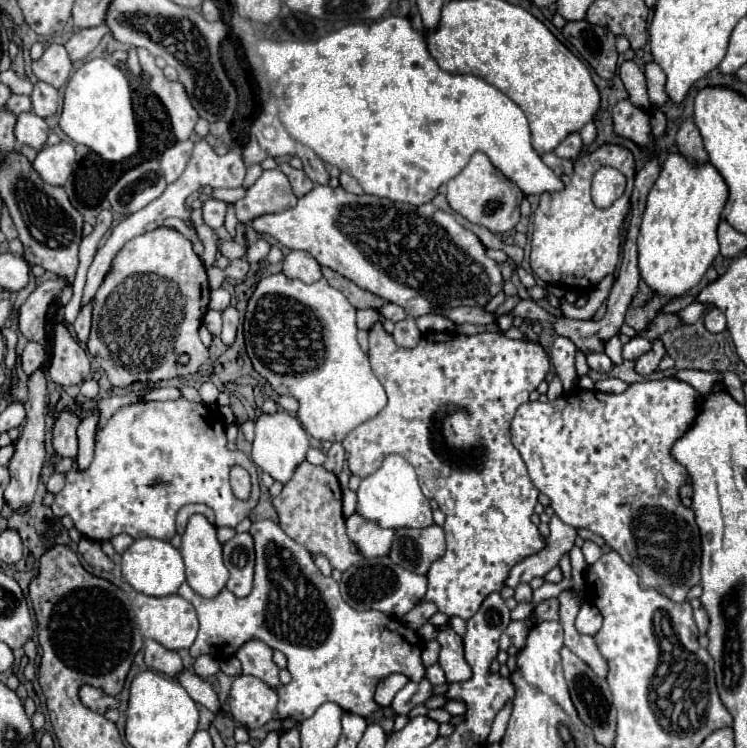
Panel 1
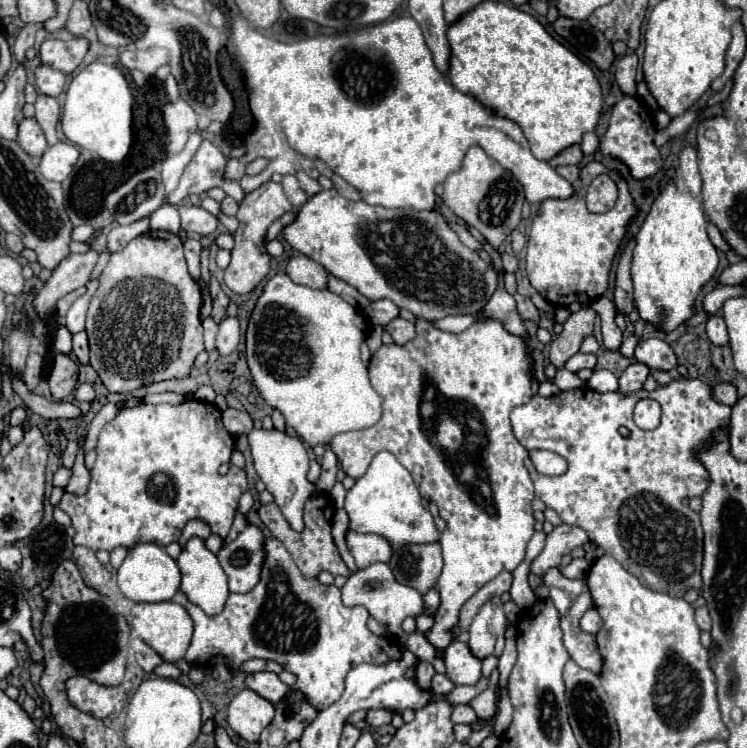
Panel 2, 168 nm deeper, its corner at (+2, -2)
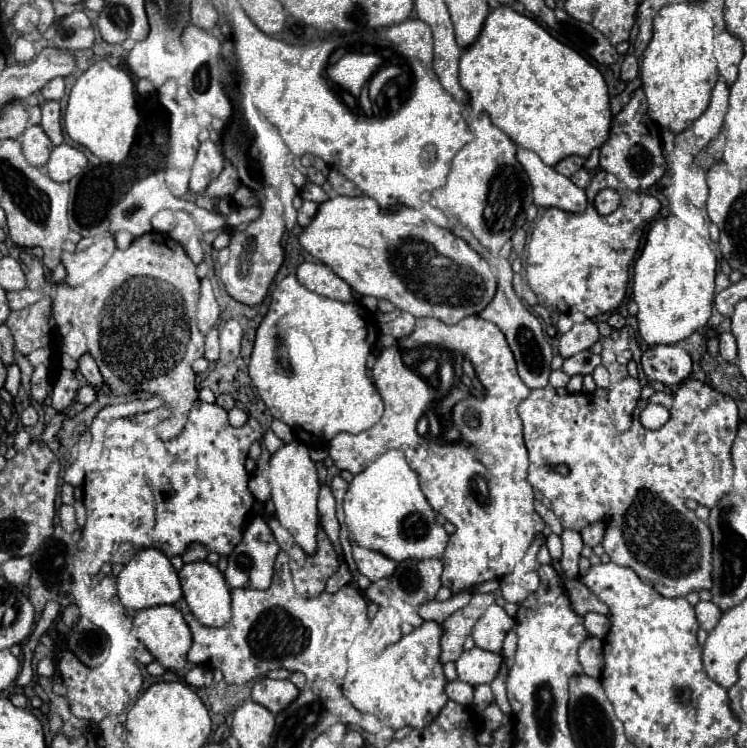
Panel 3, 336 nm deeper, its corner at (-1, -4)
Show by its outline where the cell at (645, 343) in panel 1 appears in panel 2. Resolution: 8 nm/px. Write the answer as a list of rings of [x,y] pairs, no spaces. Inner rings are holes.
[[[657,337],[639,341],[639,345],[635,347],[635,361],[645,363],[651,369],[661,369],[661,371],[669,371],[677,365],[677,359],[671,347],[663,339],[657,339]]]

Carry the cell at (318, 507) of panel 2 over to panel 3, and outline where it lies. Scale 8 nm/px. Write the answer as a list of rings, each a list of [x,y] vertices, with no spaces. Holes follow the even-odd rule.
[[[318,529],[318,547],[314,553],[302,551],[298,545],[288,549],[296,591],[304,597],[314,597],[324,591],[326,579],[338,571],[338,553],[326,531]]]

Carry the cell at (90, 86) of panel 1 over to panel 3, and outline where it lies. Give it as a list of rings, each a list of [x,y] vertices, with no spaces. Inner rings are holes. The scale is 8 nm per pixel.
[[[104,59],[86,69],[70,89],[64,111],[64,129],[74,143],[90,149],[102,163],[119,164],[128,157],[139,122],[130,75]]]

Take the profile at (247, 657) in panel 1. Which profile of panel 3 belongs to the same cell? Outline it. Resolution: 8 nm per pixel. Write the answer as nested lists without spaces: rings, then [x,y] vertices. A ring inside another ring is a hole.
[[[262,677],[252,687],[252,699],[270,709],[272,713],[282,711],[298,695],[298,687],[290,679]]]

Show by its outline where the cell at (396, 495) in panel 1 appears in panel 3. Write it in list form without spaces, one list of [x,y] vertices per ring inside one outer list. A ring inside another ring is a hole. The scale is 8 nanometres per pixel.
[[[396,449],[382,453],[362,473],[354,475],[344,497],[344,513],[352,545],[380,551],[396,561],[442,557],[448,543],[448,533],[436,521],[436,511],[424,497],[418,475],[406,463],[404,453]]]

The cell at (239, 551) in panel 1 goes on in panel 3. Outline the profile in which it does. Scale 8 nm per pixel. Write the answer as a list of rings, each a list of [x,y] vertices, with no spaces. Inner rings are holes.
[[[254,517],[244,531],[242,541],[234,547],[234,551],[228,555],[228,567],[224,571],[224,577],[232,589],[236,587],[256,587],[256,589],[266,589],[272,581],[272,571],[274,571],[274,559],[280,551],[278,541],[274,539],[270,527],[262,517]]]

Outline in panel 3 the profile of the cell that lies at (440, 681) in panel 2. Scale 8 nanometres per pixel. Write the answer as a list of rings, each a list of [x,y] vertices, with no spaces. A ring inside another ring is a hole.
[[[450,681],[450,683],[446,683],[446,695],[460,705],[470,705],[472,695],[474,695],[474,687],[464,681]]]

